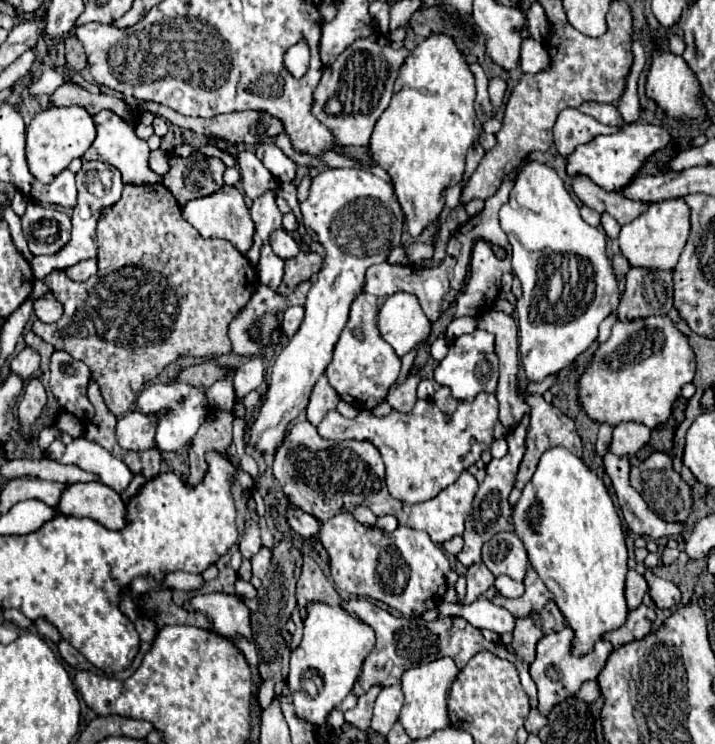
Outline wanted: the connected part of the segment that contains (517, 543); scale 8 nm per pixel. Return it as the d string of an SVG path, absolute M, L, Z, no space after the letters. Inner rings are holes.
M497 532L483 546L483 564L495 574L507 574L513 580L523 580L527 570L527 550L515 532Z

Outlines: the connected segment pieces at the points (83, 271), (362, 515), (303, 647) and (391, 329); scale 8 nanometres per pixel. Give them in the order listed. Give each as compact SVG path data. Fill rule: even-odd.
M89 258L89 260L81 260L75 266L67 268L65 274L71 276L71 280L87 280L89 276L93 276L97 272L97 260Z
M357 508L357 510L353 512L353 516L355 516L357 522L361 522L361 524L365 524L365 526L375 526L375 520L377 520L377 516L375 516L369 508Z
M319 602L309 604L309 616L303 626L303 640L289 658L289 676L287 676L287 686L293 696L297 718L311 722L315 726L323 726L331 710L337 708L343 702L343 698L353 690L353 684L361 674L363 660L371 652L373 644L375 644L373 630L367 628L367 624L357 622L343 608L333 608ZM307 670L317 672L323 680L323 688L317 690L315 696L311 696L303 686L303 676Z
M397 292L395 296L389 296L379 310L379 330L393 350L399 356L405 356L427 340L431 322L421 310L415 294Z

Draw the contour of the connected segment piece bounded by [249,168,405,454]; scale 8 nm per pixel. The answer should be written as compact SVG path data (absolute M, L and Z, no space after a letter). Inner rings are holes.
M325 168L319 172L311 180L309 198L301 202L301 212L305 226L315 232L315 240L325 250L323 268L307 294L305 320L277 356L265 400L251 422L249 448L259 454L275 452L281 446L289 424L307 408L311 390L331 362L339 332L347 324L351 300L363 288L365 270L371 264L385 262L389 252L401 244L405 222L391 184L371 172L355 168Z

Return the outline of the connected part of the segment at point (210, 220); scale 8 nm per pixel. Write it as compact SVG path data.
M223 186L223 188L219 188L217 192L213 192L209 196L189 200L181 208L181 212L183 212L183 218L191 226L195 226L203 238L223 238L223 240L229 240L243 254L253 244L253 220L249 216L249 208L245 206L245 200L243 200L241 192L235 186Z

